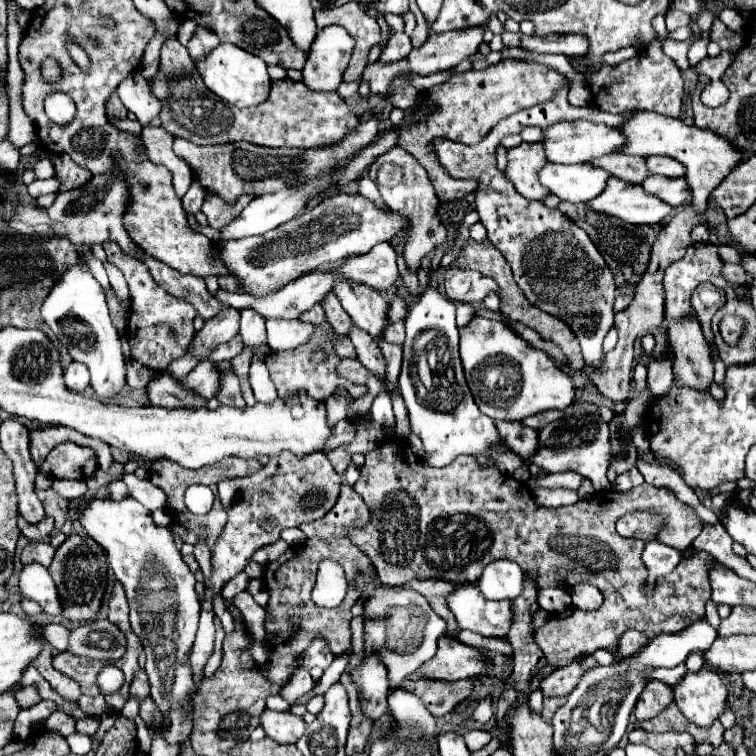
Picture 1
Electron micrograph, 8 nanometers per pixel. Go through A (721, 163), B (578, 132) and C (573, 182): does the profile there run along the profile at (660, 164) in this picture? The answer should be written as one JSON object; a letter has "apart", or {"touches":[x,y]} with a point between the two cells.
{"A":{"touches":[674,159]},"B":"apart","C":"apart"}

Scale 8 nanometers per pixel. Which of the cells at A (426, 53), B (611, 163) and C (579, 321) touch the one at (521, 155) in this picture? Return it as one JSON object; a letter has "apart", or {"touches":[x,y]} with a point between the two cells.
{"A":"apart","B":"apart","C":{"touches":[518,191]}}

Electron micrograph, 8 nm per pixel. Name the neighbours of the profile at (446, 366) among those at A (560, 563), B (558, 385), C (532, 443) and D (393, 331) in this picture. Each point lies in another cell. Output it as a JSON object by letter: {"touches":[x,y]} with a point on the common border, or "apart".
{"A":{"touches":[447,465]},"B":{"touches":[467,383]},"C":{"touches":[496,428]},"D":{"touches":[405,331]}}

